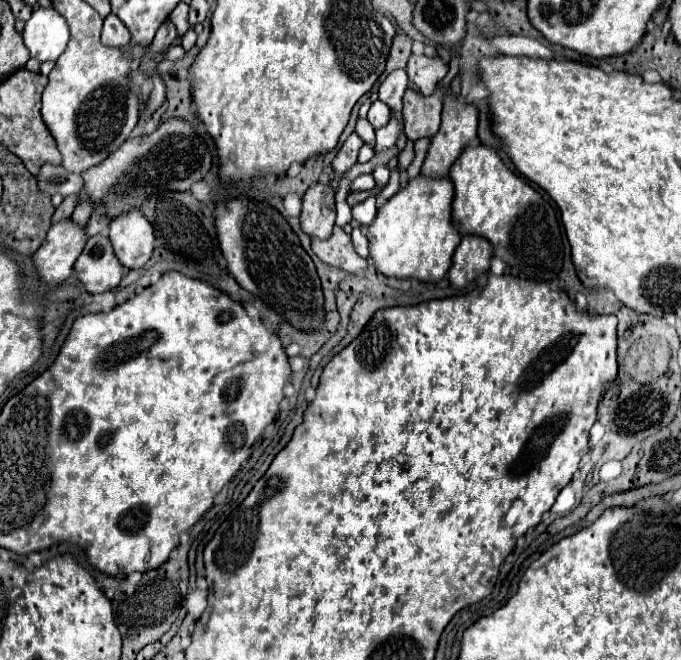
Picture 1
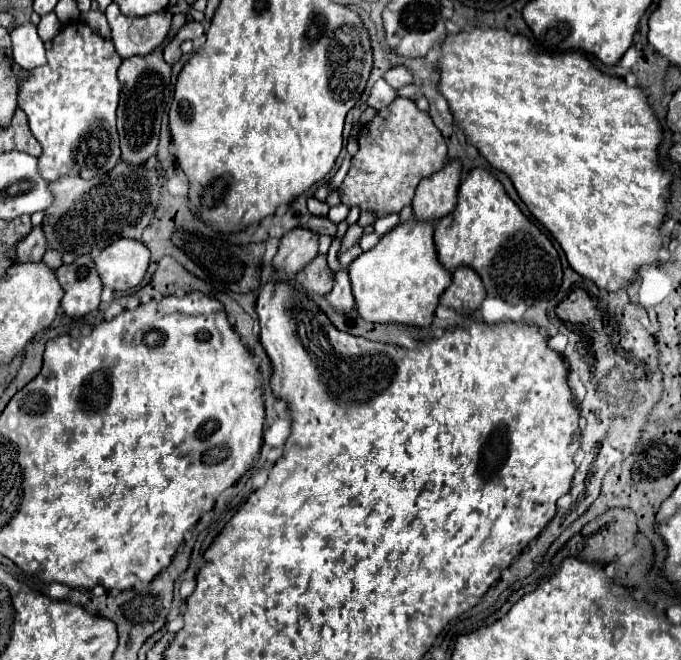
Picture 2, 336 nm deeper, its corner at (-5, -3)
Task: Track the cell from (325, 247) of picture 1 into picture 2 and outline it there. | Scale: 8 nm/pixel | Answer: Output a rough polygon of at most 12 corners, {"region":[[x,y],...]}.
{"region":[[315,257],[305,269],[301,285],[327,295],[333,277],[327,257]]}

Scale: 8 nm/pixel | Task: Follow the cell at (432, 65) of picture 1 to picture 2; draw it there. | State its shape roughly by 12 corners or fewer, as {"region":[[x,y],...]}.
{"region":[[407,67],[389,69],[383,79],[393,89],[413,83]]}

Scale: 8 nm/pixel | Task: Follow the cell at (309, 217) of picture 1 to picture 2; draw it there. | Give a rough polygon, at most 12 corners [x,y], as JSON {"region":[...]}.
{"region":[[297,227],[279,241],[277,273],[291,279],[317,257],[319,235]]}

